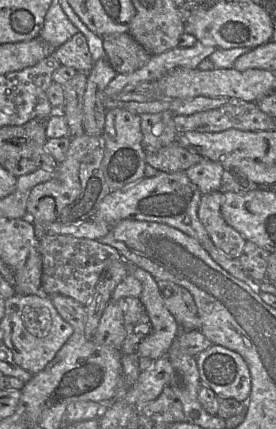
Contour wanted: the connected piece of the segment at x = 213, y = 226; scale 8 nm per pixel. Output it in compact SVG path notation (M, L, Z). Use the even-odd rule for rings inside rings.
M223 190L202 195L198 218L214 245L230 259L238 259L243 252L246 239L222 217L223 197Z

